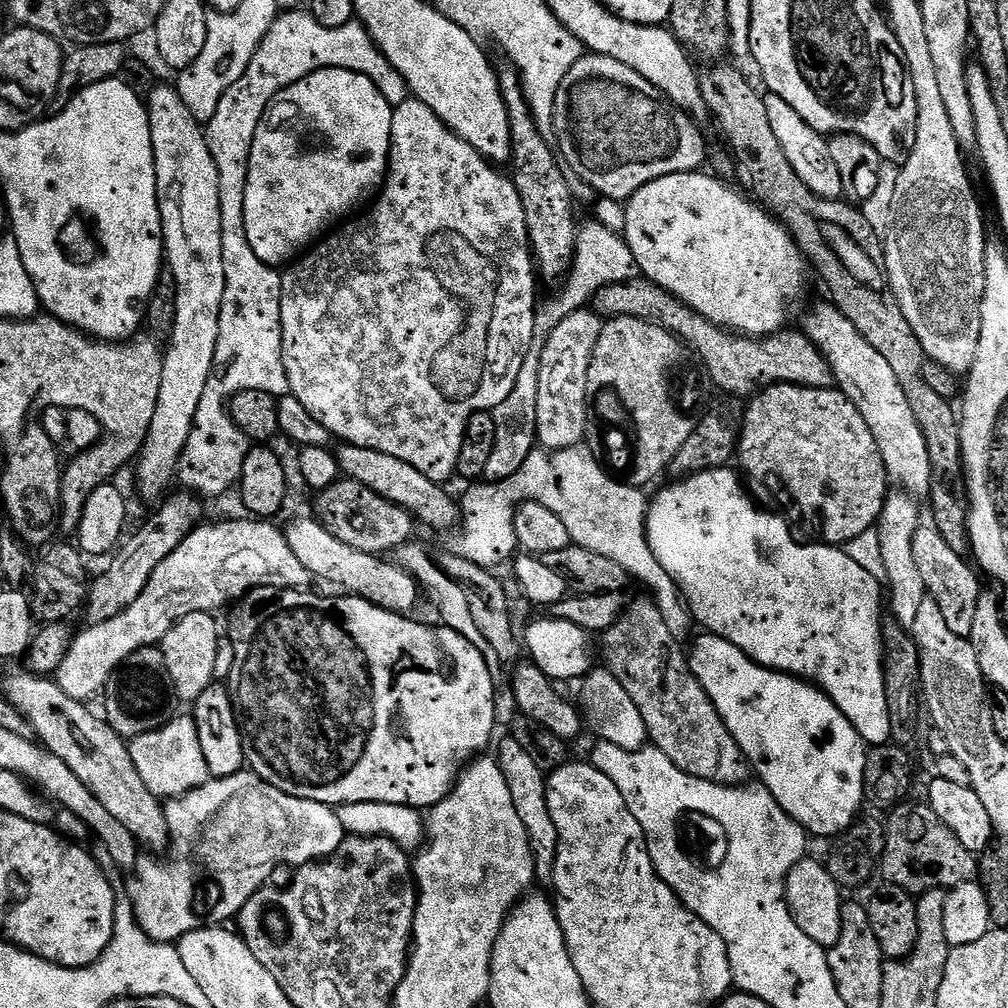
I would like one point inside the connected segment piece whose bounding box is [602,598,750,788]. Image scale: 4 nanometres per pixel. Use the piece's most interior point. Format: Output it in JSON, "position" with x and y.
{"position":[682,722]}

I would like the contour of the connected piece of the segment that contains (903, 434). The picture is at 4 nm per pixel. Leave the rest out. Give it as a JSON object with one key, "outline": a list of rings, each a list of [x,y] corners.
{"outline":[[[831,302],[818,305],[805,318],[802,331],[830,362],[835,387],[850,398],[850,402],[858,406],[858,414],[866,418],[866,426],[870,426],[870,434],[874,434],[874,442],[878,442],[889,481],[913,498],[927,497],[932,491],[930,450],[922,436],[922,426],[918,426],[918,418],[914,418],[914,410],[910,410],[906,393],[886,358],[858,334],[858,326],[846,319]]]}

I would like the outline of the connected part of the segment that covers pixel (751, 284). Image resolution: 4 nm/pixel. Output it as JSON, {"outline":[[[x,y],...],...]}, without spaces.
{"outline":[[[697,170],[694,172],[683,172],[682,174],[670,174],[666,178],[658,178],[646,186],[638,189],[626,202],[626,226],[622,233],[625,242],[630,246],[630,250],[636,259],[636,267],[642,273],[643,279],[653,280],[658,286],[662,286],[670,294],[678,297],[686,306],[690,306],[702,318],[714,322],[720,328],[730,332],[739,332],[741,336],[759,338],[761,336],[772,336],[781,331],[788,320],[788,307],[799,298],[804,292],[804,283],[810,276],[810,265],[801,252],[799,245],[793,240],[788,229],[755,199],[743,196],[736,188],[731,188],[728,182],[709,174],[707,171]]]}

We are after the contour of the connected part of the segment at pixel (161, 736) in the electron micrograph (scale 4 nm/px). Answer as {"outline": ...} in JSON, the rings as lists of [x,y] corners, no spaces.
{"outline":[[[177,715],[165,728],[157,732],[142,734],[131,741],[132,761],[142,774],[142,782],[161,798],[177,798],[187,792],[200,788],[210,778],[206,766],[206,754],[202,754],[202,742],[199,741],[198,726],[191,715]]]}

